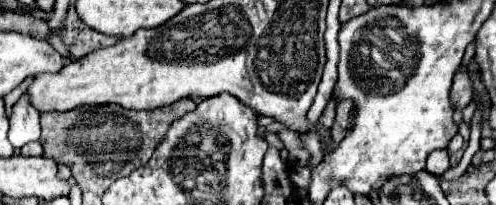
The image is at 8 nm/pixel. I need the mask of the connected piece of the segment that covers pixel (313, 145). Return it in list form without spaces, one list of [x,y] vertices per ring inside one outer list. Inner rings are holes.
[[[313,130],[307,138],[301,136],[301,140],[303,140],[303,144],[307,146],[307,150],[311,152],[311,162],[313,162],[313,166],[315,166],[317,162],[321,162],[321,160],[323,160],[323,144],[321,144],[320,135]]]

